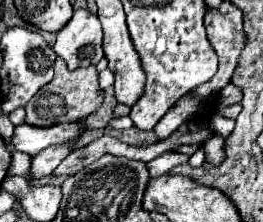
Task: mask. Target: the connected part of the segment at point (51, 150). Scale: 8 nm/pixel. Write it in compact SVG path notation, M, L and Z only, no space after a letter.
M64 143L60 147L46 147L42 149L42 153L32 157L32 165L30 165L30 177L32 179L42 179L54 173L54 169L60 165L60 161L70 153L72 143Z

